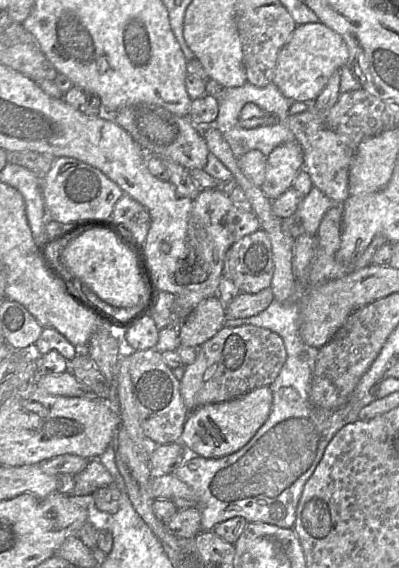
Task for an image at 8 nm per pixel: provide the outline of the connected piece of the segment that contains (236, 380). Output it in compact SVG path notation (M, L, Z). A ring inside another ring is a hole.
M248 324L238 327L222 327L215 336L200 347L198 357L192 364L185 366L183 378L180 380L180 393L189 411L210 403L230 401L256 388L271 385L287 357L284 343L279 335L268 329Z

